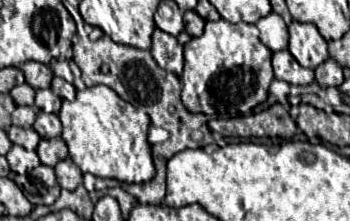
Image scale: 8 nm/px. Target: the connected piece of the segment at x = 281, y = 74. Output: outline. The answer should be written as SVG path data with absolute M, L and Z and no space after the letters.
M289 50L273 54L273 70L277 80L285 80L289 84L311 84L315 80L313 70L303 68Z

